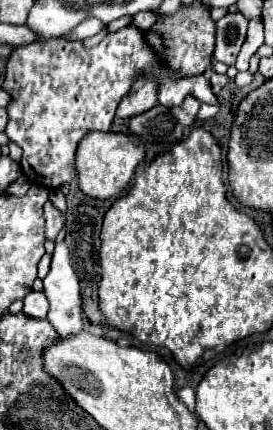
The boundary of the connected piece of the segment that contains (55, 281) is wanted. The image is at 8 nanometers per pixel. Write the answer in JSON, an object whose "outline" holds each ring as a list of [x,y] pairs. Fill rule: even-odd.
{"outline":[[[65,231],[55,239],[55,253],[51,261],[51,271],[43,279],[49,299],[47,321],[57,329],[59,335],[79,333],[83,329],[83,309],[81,309],[81,293],[79,279],[69,261],[69,251],[65,245]]]}

